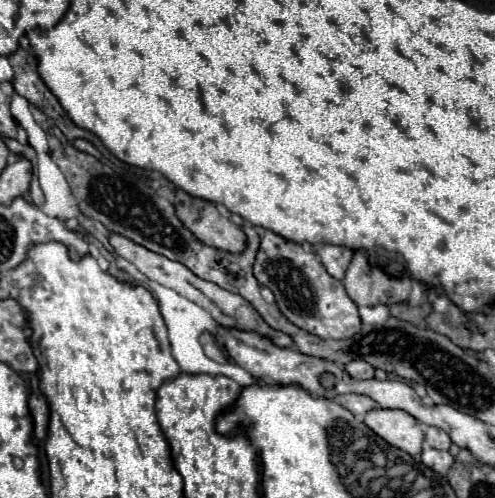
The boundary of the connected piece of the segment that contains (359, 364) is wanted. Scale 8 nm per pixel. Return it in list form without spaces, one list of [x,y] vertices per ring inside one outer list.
[[[351,361],[345,365],[345,371],[353,377],[353,379],[373,379],[373,367],[367,363],[367,361]]]

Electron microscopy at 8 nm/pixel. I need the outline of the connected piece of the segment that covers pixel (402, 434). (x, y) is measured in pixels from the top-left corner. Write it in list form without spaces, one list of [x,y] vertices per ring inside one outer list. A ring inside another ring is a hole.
[[[373,409],[365,415],[367,427],[371,427],[379,437],[389,441],[389,445],[407,451],[409,455],[419,455],[423,445],[421,423],[401,409]]]

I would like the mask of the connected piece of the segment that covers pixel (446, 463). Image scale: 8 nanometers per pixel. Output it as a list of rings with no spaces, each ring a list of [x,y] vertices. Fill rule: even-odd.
[[[425,447],[423,453],[421,453],[421,461],[425,465],[429,465],[435,473],[441,473],[441,475],[447,475],[449,467],[453,465],[453,457],[449,451],[437,451],[433,447]]]

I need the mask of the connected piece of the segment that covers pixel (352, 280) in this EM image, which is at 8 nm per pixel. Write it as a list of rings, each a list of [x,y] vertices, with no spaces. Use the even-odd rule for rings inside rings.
[[[355,249],[343,285],[357,305],[405,303],[411,293],[411,275],[409,271],[403,271],[399,277],[393,277],[385,269],[373,267],[365,251]]]

